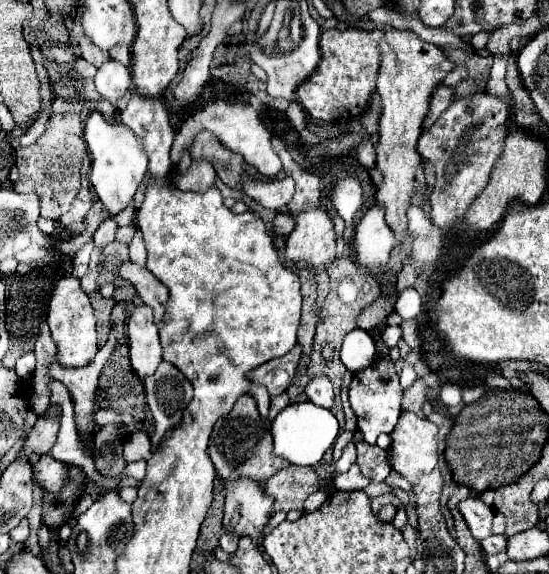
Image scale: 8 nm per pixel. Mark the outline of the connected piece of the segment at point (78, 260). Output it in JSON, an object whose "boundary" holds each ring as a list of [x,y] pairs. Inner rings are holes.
{"boundary":[[[89,241],[89,243],[85,243],[85,245],[75,253],[75,273],[71,273],[71,275],[75,275],[77,279],[81,279],[81,277],[85,275],[87,265],[89,265],[89,255],[91,255],[93,247],[95,247],[95,243]]]}

